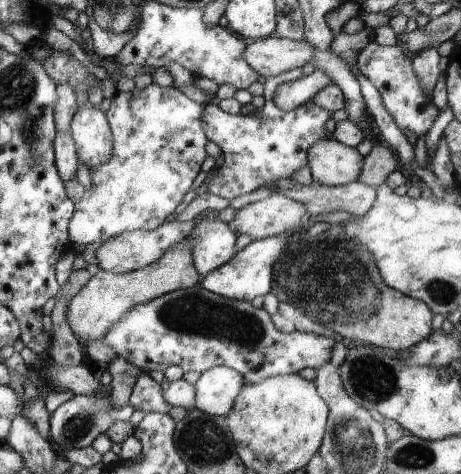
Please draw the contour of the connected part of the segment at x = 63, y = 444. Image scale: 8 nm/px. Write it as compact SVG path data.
M110 392L108 395L105 393L95 393L94 395L74 395L72 400L66 401L60 405L52 416L49 418L49 436L48 440L52 444L52 448L58 453L68 449L83 449L89 447L94 442L94 439L113 423L118 421L129 422L130 416L135 408L132 405L126 405L119 409L113 409L110 402Z

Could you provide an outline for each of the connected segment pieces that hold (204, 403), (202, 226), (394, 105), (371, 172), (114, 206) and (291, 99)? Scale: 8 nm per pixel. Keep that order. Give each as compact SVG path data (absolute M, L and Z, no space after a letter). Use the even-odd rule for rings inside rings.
M224 365L209 368L194 385L195 408L215 417L226 418L244 385L244 377L233 368Z
M202 218L192 230L193 264L202 276L226 264L236 253L237 234L228 223Z
M372 40L358 53L356 66L361 74L380 91L385 107L392 114L400 130L412 130L416 134L426 134L436 120L438 108L434 108L428 102L414 74L411 60L405 55L405 50L397 44L394 46L378 45Z
M376 144L365 156L358 181L378 188L398 168L398 164L401 164L401 161L393 149L386 144Z
M153 82L141 89L136 86L130 92L115 93L105 113L111 128L113 153L104 164L91 172L91 188L85 190L85 195L74 203L76 210L70 219L69 233L75 245L86 246L96 241L105 243L126 231L154 230L176 210L207 158L204 146L209 140L201 119L204 107L204 104L186 97L180 89L160 87Z
M315 67L302 78L278 86L274 96L274 106L283 111L294 111L312 100L319 90L332 83L330 75L325 70Z

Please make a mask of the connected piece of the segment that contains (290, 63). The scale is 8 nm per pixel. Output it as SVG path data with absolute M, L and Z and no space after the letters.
M269 36L248 45L244 54L249 65L267 79L292 69L301 69L317 59L317 48L302 40Z

